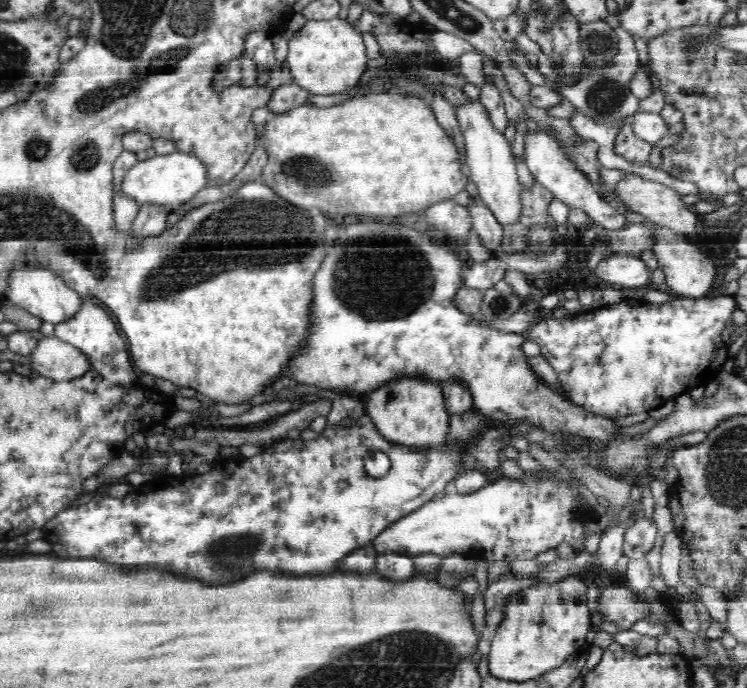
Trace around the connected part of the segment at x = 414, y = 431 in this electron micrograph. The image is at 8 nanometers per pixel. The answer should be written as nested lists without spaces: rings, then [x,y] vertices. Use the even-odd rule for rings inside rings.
[[[398,380],[384,385],[370,393],[364,401],[365,413],[375,424],[375,429],[388,441],[393,441],[403,448],[419,449],[419,452],[432,452],[447,444],[450,414],[445,407],[441,385],[435,381],[426,380]]]

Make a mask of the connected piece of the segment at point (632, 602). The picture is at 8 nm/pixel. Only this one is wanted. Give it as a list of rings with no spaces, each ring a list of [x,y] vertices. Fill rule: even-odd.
[[[627,586],[613,588],[601,588],[597,611],[599,616],[606,622],[614,622],[618,629],[628,630],[639,620],[645,619],[649,614],[649,603],[638,598],[638,594]]]

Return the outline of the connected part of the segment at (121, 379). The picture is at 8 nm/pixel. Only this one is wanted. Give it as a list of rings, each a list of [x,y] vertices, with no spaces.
[[[87,299],[82,302],[82,310],[75,317],[55,324],[54,334],[64,342],[71,344],[83,352],[90,361],[91,368],[102,377],[110,379],[115,383],[130,385],[138,378],[136,368],[131,361],[126,338],[122,336],[123,332],[118,330],[118,324],[110,314],[103,310],[98,304],[93,304]]]

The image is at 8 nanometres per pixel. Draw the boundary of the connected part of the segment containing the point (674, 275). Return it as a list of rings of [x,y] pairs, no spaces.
[[[616,205],[616,209],[618,209],[618,213],[626,215],[629,224],[644,223],[644,225],[652,227],[652,231],[654,231],[652,250],[658,260],[658,266],[663,268],[665,281],[672,288],[672,292],[676,292],[676,295],[680,294],[680,296],[692,296],[692,298],[702,298],[712,292],[714,278],[716,278],[716,266],[712,264],[712,260],[708,256],[704,256],[700,249],[696,248],[694,243],[690,243],[688,238],[683,237],[675,230],[653,224],[644,217],[640,217],[639,214],[627,212],[622,206]]]

